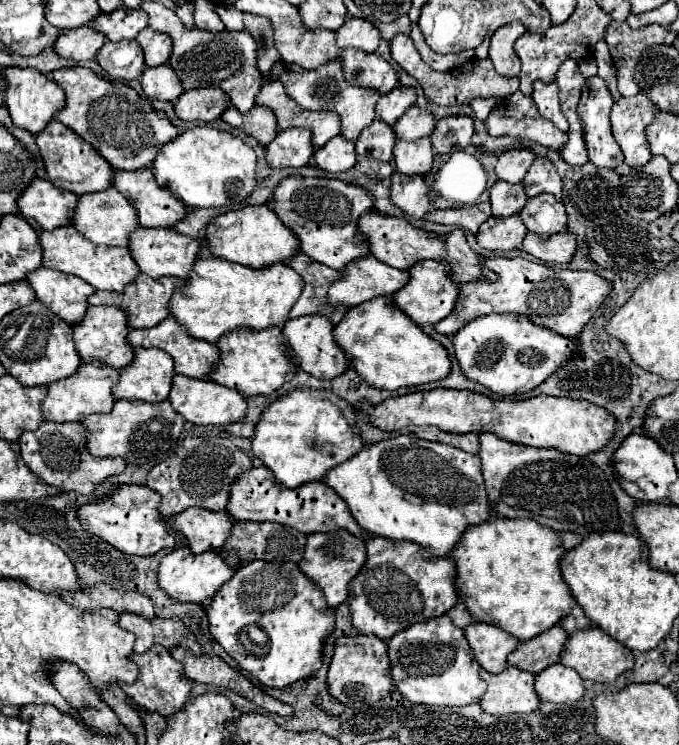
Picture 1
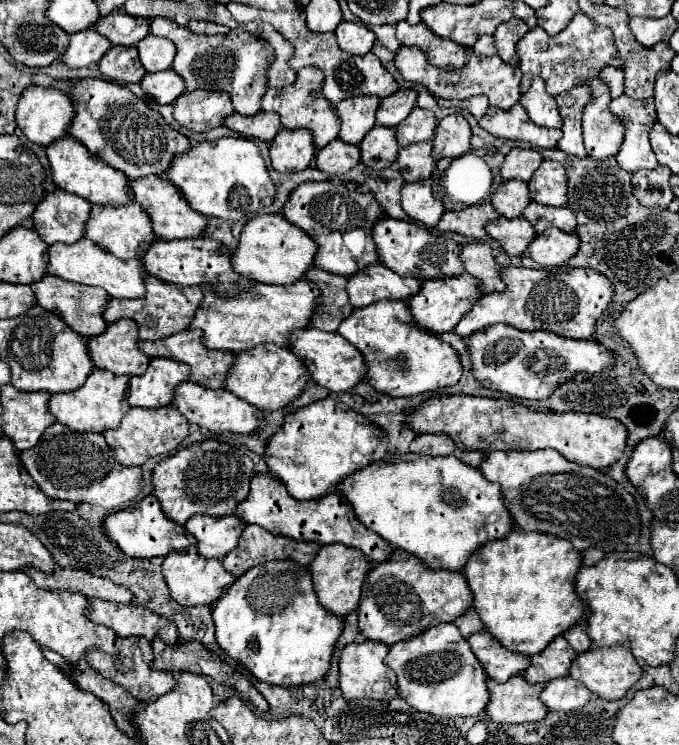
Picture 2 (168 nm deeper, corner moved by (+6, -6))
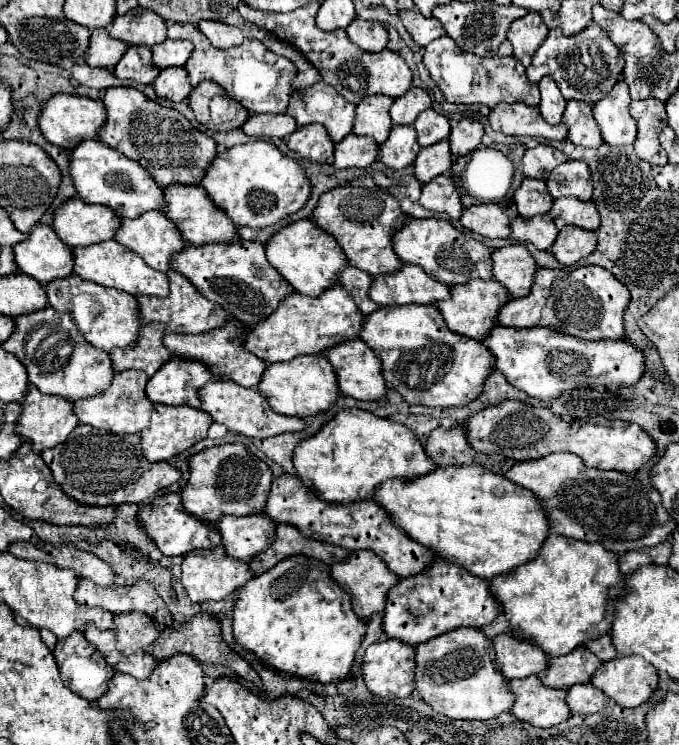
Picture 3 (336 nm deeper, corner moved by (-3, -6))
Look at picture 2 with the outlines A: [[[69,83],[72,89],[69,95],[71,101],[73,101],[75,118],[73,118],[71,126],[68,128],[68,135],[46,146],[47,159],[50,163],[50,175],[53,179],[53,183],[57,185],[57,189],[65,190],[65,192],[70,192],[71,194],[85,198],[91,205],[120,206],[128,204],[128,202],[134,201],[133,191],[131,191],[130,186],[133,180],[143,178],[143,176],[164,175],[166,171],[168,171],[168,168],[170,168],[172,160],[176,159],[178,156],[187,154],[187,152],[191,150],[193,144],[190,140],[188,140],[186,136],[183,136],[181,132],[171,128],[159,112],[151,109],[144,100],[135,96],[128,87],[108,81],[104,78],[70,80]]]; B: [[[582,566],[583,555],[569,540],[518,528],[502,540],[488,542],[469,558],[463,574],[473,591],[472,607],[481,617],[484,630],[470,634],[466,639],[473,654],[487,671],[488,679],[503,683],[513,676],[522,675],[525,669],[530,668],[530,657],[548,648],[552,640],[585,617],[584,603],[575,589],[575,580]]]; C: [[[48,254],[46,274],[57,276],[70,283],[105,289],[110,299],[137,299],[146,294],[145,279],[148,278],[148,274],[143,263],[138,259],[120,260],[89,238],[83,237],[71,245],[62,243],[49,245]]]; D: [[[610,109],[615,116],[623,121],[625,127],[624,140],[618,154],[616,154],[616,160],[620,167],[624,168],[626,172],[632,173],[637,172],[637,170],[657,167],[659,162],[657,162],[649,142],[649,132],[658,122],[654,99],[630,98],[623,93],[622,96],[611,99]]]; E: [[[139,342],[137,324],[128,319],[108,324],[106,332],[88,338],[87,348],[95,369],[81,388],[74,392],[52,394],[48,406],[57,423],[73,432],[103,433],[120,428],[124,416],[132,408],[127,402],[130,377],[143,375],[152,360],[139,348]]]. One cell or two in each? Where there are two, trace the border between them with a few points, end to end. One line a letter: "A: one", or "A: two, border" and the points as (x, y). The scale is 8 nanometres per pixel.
A: two, border (68, 135), (78, 139), (95, 155), (111, 166), (120, 169), (132, 180)
B: two, border (484, 629), (511, 651), (516, 651), (529, 657)
C: one
D: one
E: two, border (95, 367), (117, 374), (126, 374), (129, 377)

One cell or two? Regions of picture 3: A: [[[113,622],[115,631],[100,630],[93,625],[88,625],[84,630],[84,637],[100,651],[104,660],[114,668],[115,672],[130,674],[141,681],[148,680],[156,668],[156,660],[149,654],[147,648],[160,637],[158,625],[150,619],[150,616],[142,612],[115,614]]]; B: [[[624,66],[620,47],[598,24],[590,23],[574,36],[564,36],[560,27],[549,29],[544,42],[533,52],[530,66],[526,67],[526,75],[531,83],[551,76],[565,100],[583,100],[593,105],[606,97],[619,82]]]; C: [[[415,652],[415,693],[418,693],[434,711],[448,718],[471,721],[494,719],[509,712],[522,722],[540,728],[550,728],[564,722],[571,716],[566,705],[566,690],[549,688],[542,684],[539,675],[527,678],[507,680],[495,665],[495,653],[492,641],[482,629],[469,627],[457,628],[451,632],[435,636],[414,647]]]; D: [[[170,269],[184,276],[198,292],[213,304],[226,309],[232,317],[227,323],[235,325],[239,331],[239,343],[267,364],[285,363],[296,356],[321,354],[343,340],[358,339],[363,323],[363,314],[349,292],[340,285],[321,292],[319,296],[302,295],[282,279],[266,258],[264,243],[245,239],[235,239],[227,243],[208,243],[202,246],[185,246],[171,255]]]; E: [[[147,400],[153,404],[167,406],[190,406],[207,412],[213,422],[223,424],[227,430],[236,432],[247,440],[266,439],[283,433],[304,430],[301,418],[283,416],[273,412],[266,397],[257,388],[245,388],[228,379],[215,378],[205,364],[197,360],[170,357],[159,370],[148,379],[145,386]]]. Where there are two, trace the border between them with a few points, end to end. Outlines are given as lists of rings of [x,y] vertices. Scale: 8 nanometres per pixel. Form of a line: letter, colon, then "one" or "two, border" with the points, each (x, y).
A: one
B: one
C: two, border (507, 680), (514, 698), (510, 710)
D: two, border (295, 291), (288, 293), (266, 317), (256, 323), (245, 323), (232, 316)
E: two, border (216, 378), (206, 383), (197, 392), (201, 408)

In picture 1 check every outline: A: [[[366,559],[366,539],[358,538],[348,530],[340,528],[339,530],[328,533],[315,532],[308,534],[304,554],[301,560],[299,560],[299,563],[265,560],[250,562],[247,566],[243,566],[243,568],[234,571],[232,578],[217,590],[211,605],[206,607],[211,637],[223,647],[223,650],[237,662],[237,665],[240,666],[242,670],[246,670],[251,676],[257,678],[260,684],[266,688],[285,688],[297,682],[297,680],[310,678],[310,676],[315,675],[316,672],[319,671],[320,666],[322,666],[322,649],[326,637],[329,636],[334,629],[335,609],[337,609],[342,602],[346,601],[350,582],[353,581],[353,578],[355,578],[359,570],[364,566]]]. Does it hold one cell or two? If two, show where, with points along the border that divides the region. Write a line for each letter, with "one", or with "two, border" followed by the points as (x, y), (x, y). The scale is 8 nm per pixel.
A: two, border (298, 563), (298, 569), (315, 584), (322, 592), (324, 600), (334, 609)

